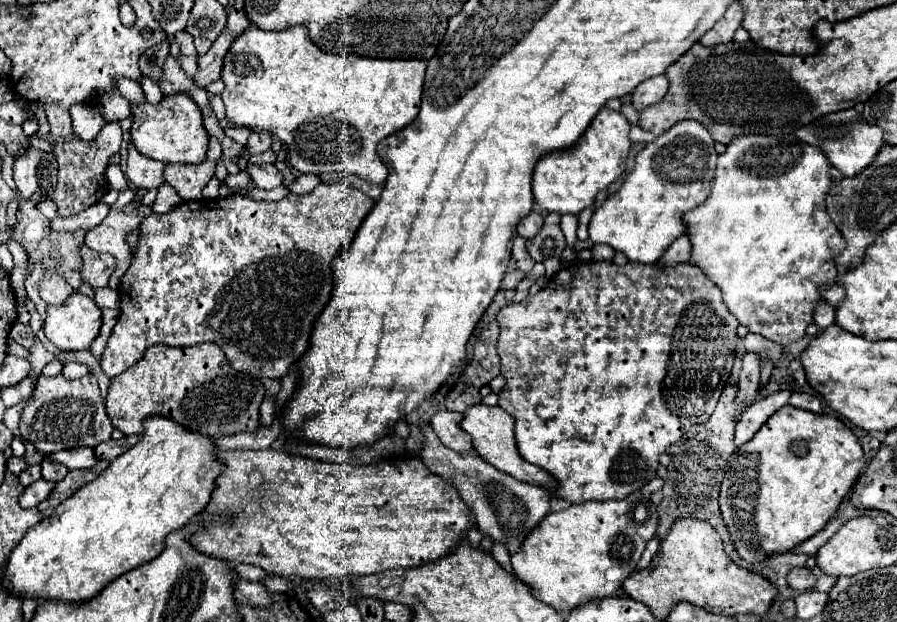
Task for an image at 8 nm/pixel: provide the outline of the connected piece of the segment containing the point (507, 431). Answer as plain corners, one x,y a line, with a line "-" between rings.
486,404
470,406
464,412
460,428
470,434
474,450
478,452
478,456
488,460
494,468
518,478
520,482
536,484
542,488
554,488
556,486
556,482
548,476
548,472
544,472
542,468
538,468
534,464
528,464
522,456
518,456
518,448
516,448
516,440
514,440
514,418
508,412
504,412
500,406
486,406

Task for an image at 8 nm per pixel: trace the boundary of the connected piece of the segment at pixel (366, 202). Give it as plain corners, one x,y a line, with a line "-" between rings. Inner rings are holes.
334,182
334,184
318,184
308,194
288,194
284,200
278,200
278,202
258,202
258,200
252,200
248,194
232,194
228,198
182,202
166,214
148,216
140,226
142,236
138,240
138,252
132,258
130,268
126,270
126,274
120,280
120,288
118,288
118,294
122,294
120,316
118,316
118,324
114,326
114,330
110,334
108,346
102,354
104,374
108,378
114,378
114,376
126,372
130,366
134,366
144,356
148,346
154,346
160,342
166,346
192,346
192,344
200,344
200,342
214,342
224,350
228,362
240,372
248,372
248,374
260,376
260,378
286,376
290,372
290,368
308,350
314,322
318,320
318,316
322,314
322,310
326,308
326,304
334,292
334,284
336,284
334,258
336,258
336,254
340,256
350,246
350,242
354,240
360,224
364,222
364,218
372,210
372,206
374,206
374,200
368,194

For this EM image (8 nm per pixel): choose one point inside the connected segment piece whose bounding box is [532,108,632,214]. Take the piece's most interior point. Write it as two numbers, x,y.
565,182

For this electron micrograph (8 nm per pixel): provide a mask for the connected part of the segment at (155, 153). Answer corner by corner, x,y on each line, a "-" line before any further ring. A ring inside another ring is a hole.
178,92
172,96
164,96
156,106
150,102
130,104
130,112
134,114
132,124
132,144
134,148
158,162
164,164
198,164
204,162
208,150
208,134
202,126
202,114
196,102
186,92

